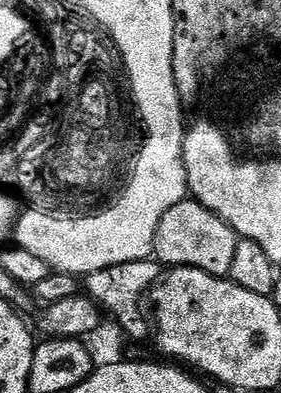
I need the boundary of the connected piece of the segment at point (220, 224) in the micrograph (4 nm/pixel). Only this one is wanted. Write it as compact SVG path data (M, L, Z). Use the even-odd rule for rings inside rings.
M186 200L175 204L175 208L169 209L163 216L163 220L159 220L159 228L155 232L153 241L153 254L156 261L166 267L190 266L196 270L213 274L216 278L223 278L231 272L231 263L235 257L238 237L237 233L220 216L211 212L204 204L196 200Z

